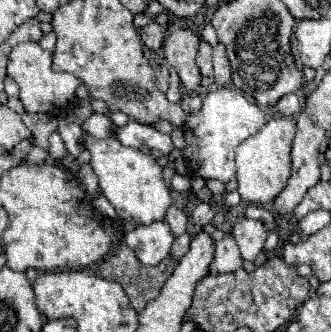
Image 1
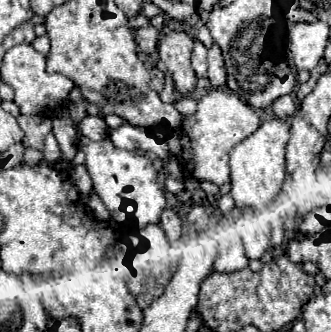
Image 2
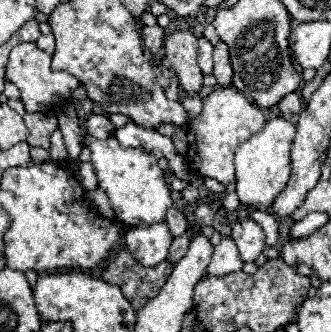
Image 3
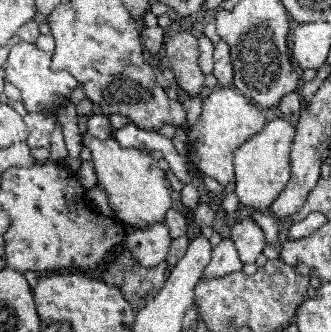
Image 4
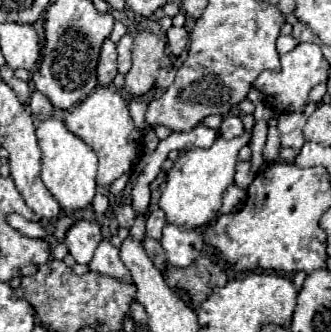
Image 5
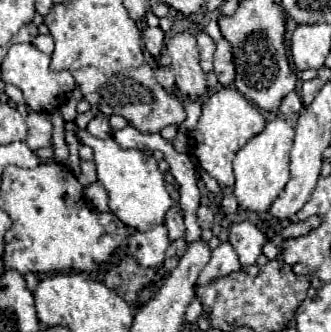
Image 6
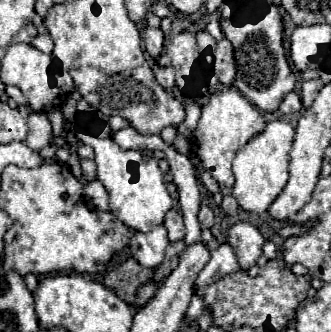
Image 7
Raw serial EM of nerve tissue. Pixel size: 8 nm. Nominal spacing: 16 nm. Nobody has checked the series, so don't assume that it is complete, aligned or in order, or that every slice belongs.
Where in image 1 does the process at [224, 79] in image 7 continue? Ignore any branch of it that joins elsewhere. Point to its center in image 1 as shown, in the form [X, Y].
[222, 72]

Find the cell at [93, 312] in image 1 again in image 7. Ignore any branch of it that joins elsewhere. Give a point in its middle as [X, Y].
[100, 322]

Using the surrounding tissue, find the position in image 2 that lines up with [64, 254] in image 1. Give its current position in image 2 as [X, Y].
[59, 257]

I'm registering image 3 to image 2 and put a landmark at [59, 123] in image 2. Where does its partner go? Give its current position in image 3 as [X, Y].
[65, 121]

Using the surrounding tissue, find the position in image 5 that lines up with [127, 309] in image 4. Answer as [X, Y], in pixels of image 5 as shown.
[203, 309]

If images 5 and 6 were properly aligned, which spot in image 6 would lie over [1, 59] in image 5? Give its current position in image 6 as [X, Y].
[329, 59]

